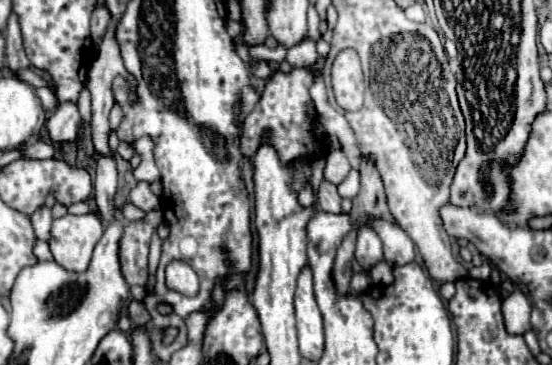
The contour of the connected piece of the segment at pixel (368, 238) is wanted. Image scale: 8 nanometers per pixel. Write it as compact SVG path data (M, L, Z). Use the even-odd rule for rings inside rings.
M361 227L357 231L357 245L355 245L355 259L359 265L369 271L375 263L383 261L383 249L381 249L381 239L377 233L369 227Z

